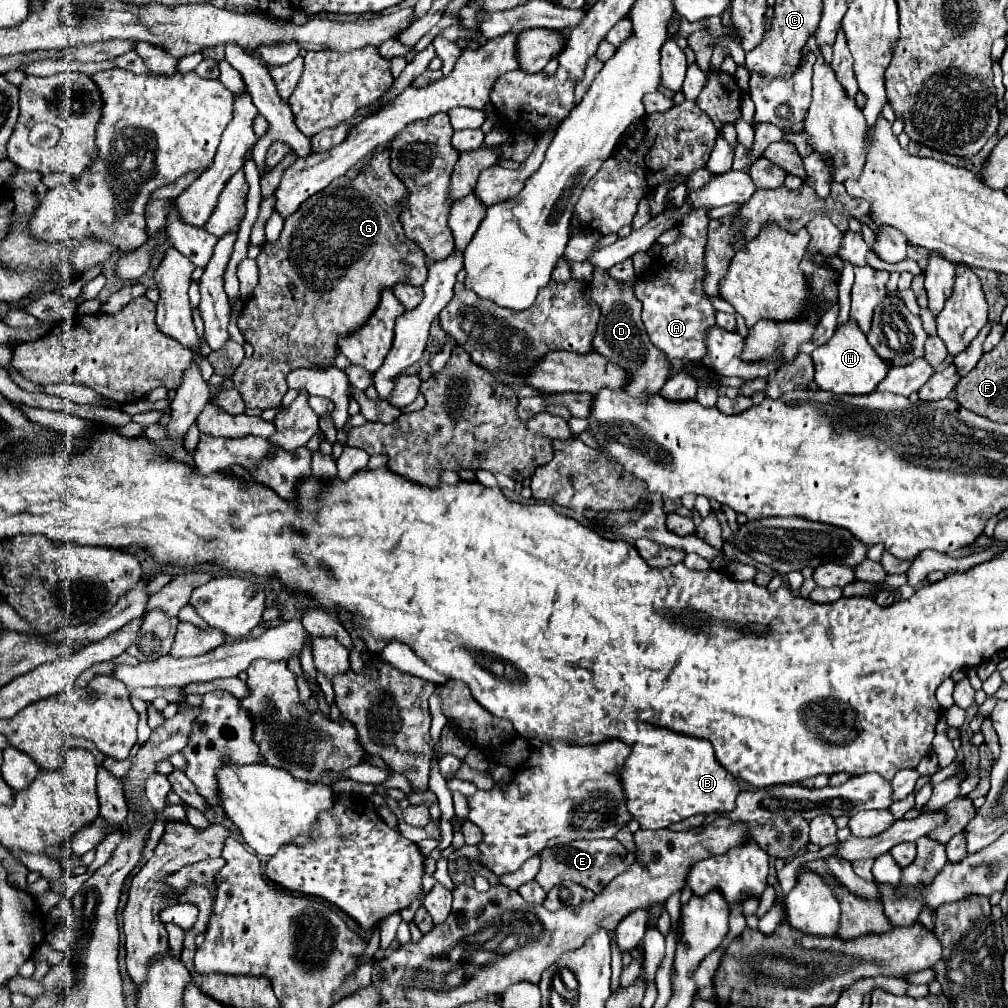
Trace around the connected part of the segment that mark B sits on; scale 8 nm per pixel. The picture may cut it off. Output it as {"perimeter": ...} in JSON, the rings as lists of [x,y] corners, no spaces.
{"perimeter":[[[644,723],[640,727],[640,733],[644,733],[644,739],[636,741],[632,745],[632,753],[626,759],[624,769],[622,769],[622,787],[624,787],[624,793],[628,797],[628,803],[626,803],[628,811],[640,823],[642,829],[664,829],[672,823],[684,821],[684,819],[698,815],[698,813],[702,813],[702,815],[710,815],[710,813],[726,815],[734,809],[734,801],[740,793],[736,777],[730,775],[716,761],[714,749],[706,739],[682,735],[682,733],[662,729],[656,725],[648,725],[648,723]]]}

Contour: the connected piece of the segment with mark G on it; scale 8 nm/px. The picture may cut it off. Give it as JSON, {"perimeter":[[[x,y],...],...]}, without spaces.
{"perimeter":[[[388,149],[376,151],[376,155],[368,163],[368,167],[362,169],[356,179],[348,179],[348,177],[334,179],[324,191],[312,195],[308,201],[304,201],[300,205],[300,209],[294,215],[290,215],[284,221],[284,229],[282,229],[282,233],[280,233],[280,237],[278,237],[276,243],[262,247],[260,255],[256,257],[256,263],[260,267],[260,279],[258,279],[258,285],[256,285],[252,297],[244,301],[244,307],[242,307],[240,319],[238,319],[238,329],[242,331],[246,343],[250,343],[254,347],[254,353],[252,353],[250,359],[244,359],[240,363],[240,367],[232,375],[234,387],[242,393],[246,407],[258,407],[258,409],[274,409],[274,407],[280,407],[282,405],[280,401],[282,401],[282,397],[288,391],[286,375],[290,371],[300,369],[300,367],[306,367],[306,369],[326,369],[326,367],[330,367],[334,363],[336,355],[338,355],[338,335],[350,335],[350,331],[356,331],[358,327],[362,327],[362,323],[366,323],[366,319],[370,319],[370,315],[378,307],[380,295],[382,295],[384,289],[394,289],[396,283],[410,283],[414,287],[422,287],[422,283],[426,281],[426,271],[428,271],[426,269],[426,255],[404,235],[404,229],[402,229],[402,225],[398,221],[398,213],[400,213],[398,211],[398,201],[404,199],[406,195],[408,195],[406,193],[406,187],[400,185],[400,181],[390,171],[390,151]]]}

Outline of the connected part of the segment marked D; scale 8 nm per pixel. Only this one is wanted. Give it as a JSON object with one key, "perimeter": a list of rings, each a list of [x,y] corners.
{"perimeter":[[[594,269],[594,279],[590,283],[590,291],[592,291],[592,299],[602,309],[600,325],[598,325],[598,331],[594,337],[594,349],[630,373],[630,383],[626,385],[626,391],[632,397],[640,399],[640,397],[658,393],[662,389],[662,385],[666,383],[666,379],[670,377],[670,367],[668,367],[666,355],[662,355],[662,351],[658,351],[658,347],[654,347],[650,343],[650,339],[642,327],[642,319],[640,319],[642,305],[634,297],[634,287],[622,285],[618,281],[614,281],[612,277],[608,277],[606,271]]]}

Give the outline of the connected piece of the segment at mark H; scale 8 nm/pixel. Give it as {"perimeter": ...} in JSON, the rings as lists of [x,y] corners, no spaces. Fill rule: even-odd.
{"perimeter":[[[854,321],[844,323],[832,335],[832,339],[828,343],[816,347],[812,353],[812,361],[814,361],[814,371],[816,371],[814,381],[818,383],[818,387],[822,391],[832,391],[836,395],[872,393],[888,373],[884,361],[876,355],[876,351],[866,341],[866,335],[858,329],[858,325]]]}

